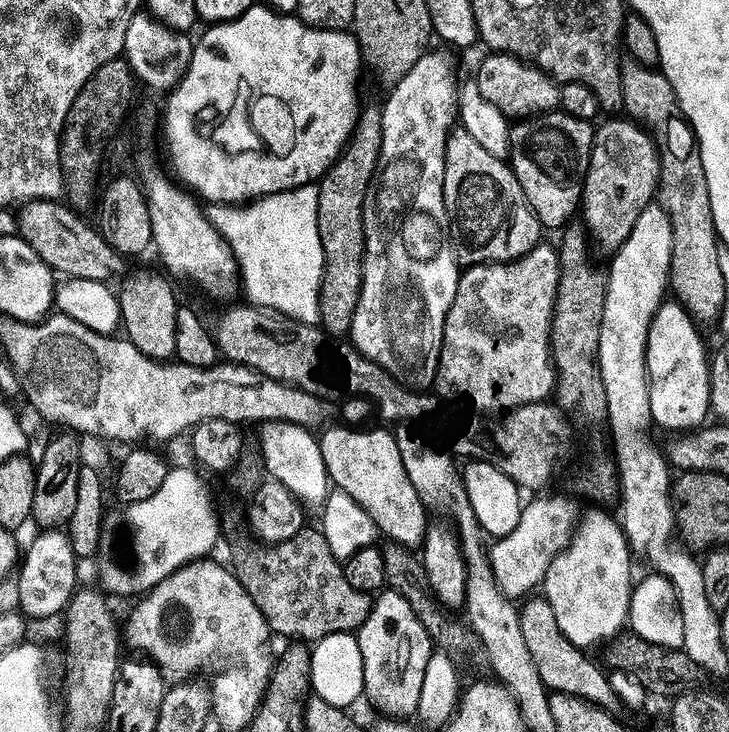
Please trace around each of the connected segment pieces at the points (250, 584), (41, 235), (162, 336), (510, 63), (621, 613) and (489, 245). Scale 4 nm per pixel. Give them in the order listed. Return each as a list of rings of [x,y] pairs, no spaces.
[[[304,528],[296,536],[292,537],[292,539],[288,539],[282,544],[275,544],[272,547],[265,544],[257,546],[258,548],[255,549],[242,540],[234,543],[230,552],[230,556],[233,559],[232,562],[234,564],[232,565],[232,571],[236,576],[236,580],[244,586],[247,593],[250,594],[251,600],[256,606],[258,606],[259,612],[267,619],[268,629],[273,635],[278,634],[280,636],[290,638],[289,640],[299,640],[308,644],[315,644],[317,641],[324,640],[326,637],[332,637],[334,634],[346,633],[351,635],[357,633],[360,628],[366,624],[366,620],[372,613],[372,606],[374,603],[373,595],[367,592],[356,591],[352,586],[350,586],[350,582],[346,579],[343,563],[334,558],[333,551],[330,550],[329,542],[327,542],[323,531],[317,529],[314,531],[310,530],[310,528]]]
[[[36,200],[23,205],[17,217],[19,236],[61,277],[105,283],[116,277],[118,280],[123,279],[128,272],[127,259],[113,250],[101,231],[94,226],[92,228],[88,224],[85,225],[72,212],[74,210],[71,207],[68,209],[62,205],[59,201],[51,200]]]
[[[132,272],[123,281],[124,289],[119,289],[118,297],[123,320],[122,332],[126,339],[138,346],[146,358],[168,362],[175,357],[178,346],[178,310],[182,304],[176,301],[176,292],[171,284],[173,281],[164,276],[155,276],[152,272]]]
[[[488,54],[481,62],[474,82],[479,86],[482,98],[486,98],[490,106],[498,106],[504,116],[516,122],[560,108],[561,85],[535,64],[526,64],[517,56]]]
[[[592,512],[579,521],[569,546],[560,556],[554,558],[549,573],[542,585],[542,596],[553,607],[554,615],[561,626],[562,634],[583,650],[607,645],[625,631],[629,623],[629,612],[634,589],[632,560],[634,553],[628,545],[628,537],[615,519],[604,512]]]
[[[463,130],[453,131],[446,150],[444,201],[452,248],[461,265],[508,264],[542,243],[542,225],[505,161],[494,158]]]

